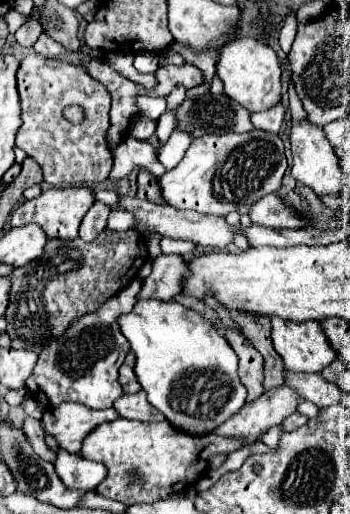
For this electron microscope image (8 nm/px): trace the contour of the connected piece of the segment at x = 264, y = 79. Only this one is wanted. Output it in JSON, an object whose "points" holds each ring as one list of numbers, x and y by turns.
{"points":[[240,36,238,40,226,44,226,48,220,50,220,56,216,62,216,74,224,82,224,94,230,100,244,106,248,112,262,112,280,102,282,70,280,70,278,56,270,46,254,38]]}

